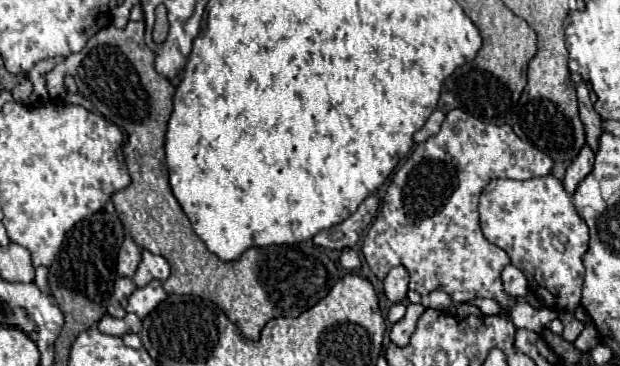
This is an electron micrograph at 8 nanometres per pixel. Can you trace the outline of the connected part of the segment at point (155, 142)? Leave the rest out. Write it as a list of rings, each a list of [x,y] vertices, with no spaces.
[[[130,20],[126,28],[116,28],[116,26],[106,26],[100,30],[94,38],[88,40],[86,48],[78,54],[68,56],[62,64],[58,64],[48,76],[46,76],[46,86],[52,90],[52,74],[54,72],[66,72],[74,78],[78,92],[86,96],[98,112],[108,118],[110,122],[118,124],[126,132],[126,144],[122,152],[126,154],[126,166],[128,174],[132,178],[130,186],[124,190],[114,192],[112,202],[116,208],[118,218],[122,220],[125,231],[143,249],[153,254],[161,255],[168,260],[172,274],[164,282],[164,290],[168,294],[194,294],[206,300],[212,300],[218,304],[226,316],[240,328],[240,332],[250,338],[258,340],[262,326],[278,316],[290,316],[296,318],[304,310],[312,308],[318,300],[322,300],[328,290],[340,280],[336,264],[326,256],[322,248],[318,248],[314,242],[298,242],[298,244],[280,244],[280,246],[252,246],[248,248],[238,260],[224,262],[218,256],[214,256],[206,244],[196,236],[192,230],[186,214],[182,212],[178,200],[174,198],[170,184],[168,184],[168,166],[164,160],[164,136],[166,136],[166,124],[168,116],[172,112],[172,96],[174,96],[174,86],[170,84],[168,78],[158,76],[154,70],[154,52],[144,44],[145,25],[143,21]]]

